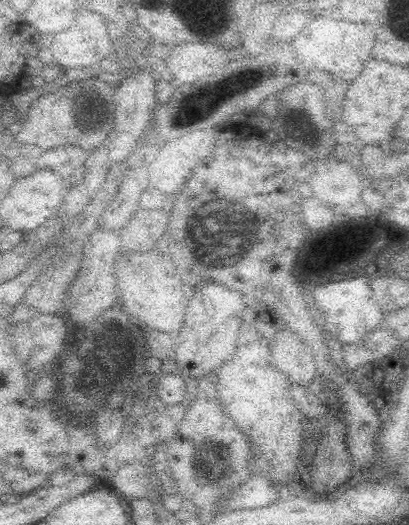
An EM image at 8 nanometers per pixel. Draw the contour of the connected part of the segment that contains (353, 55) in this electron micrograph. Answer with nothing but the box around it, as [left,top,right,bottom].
[294,18,374,80]

